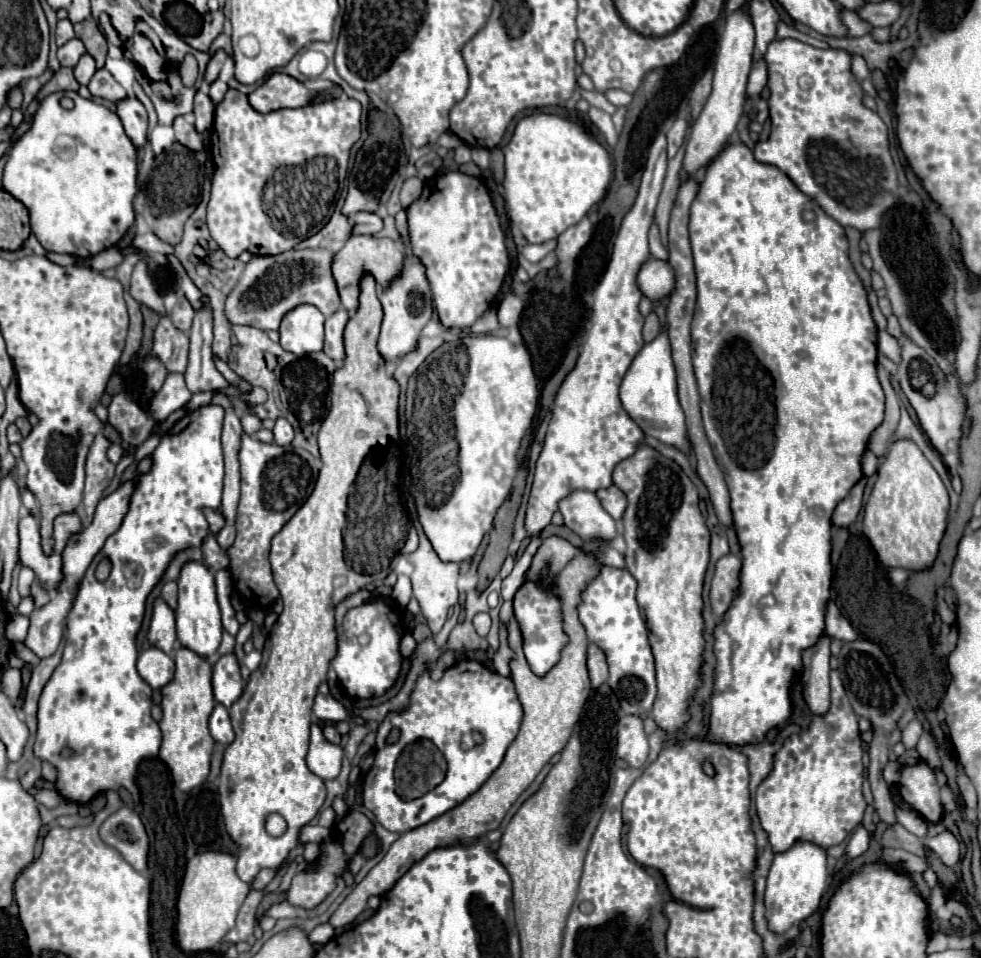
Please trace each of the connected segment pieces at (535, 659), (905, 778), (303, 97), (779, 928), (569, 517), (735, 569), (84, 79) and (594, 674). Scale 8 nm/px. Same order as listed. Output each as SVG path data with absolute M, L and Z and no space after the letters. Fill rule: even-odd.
M546 567L542 571L542 581L524 581L524 585L514 595L514 617L522 633L522 649L530 671L538 677L546 675L560 659L562 647L568 645L568 635L562 627L562 599L556 593L556 577Z
M924 763L906 765L900 777L900 795L902 799L916 809L926 821L940 821L942 803L940 803L940 787L936 783L934 771Z
M272 73L254 93L248 95L250 105L260 113L270 113L284 107L304 107L314 99L316 91L306 89L286 73Z
M798 841L788 851L776 853L774 863L768 873L768 885L766 885L766 919L772 931L784 933L788 931L794 921L806 919L812 915L828 885L828 869L826 869L826 849L818 847L810 841Z
M572 491L566 499L560 499L558 511L566 527L586 541L604 543L616 537L614 519L604 511L600 499L592 491Z
M724 555L716 563L716 573L712 579L712 589L710 589L710 601L712 601L712 611L718 619L722 619L722 615L732 605L732 599L738 595L740 569L742 569L742 559L736 555Z
M86 53L82 55L82 59L78 61L78 65L74 67L74 77L80 85L88 85L88 81L92 79L92 75L96 73L96 65L94 65L94 59Z
M594 643L588 647L588 671L590 671L592 687L600 687L606 681L608 675L606 653L600 647L594 647Z

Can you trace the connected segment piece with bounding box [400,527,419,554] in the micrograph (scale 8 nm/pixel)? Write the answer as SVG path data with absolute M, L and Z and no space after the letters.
M411 527L406 542L403 548L400 550L400 553L410 554L417 549L418 544L419 539L417 530L414 527Z

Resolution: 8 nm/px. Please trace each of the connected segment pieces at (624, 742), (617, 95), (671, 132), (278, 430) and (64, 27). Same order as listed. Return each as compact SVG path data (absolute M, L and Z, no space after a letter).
M626 715L618 723L618 745L616 753L630 767L642 767L648 757L648 737L642 727L642 719Z
M610 89L610 91L604 91L604 97L606 97L610 103L614 103L616 107L628 105L628 103L632 101L632 95L626 93L626 91L622 91L622 89Z
M676 119L676 121L672 123L672 127L668 129L668 157L670 157L670 159L676 155L676 151L678 151L680 145L684 143L686 129L688 129L686 119Z
M276 419L274 425L274 439L278 445L290 445L294 439L294 429L286 419Z
M68 19L64 21L58 21L58 29L56 29L56 43L58 47L68 43L70 39L74 39L74 29L72 29L72 23Z

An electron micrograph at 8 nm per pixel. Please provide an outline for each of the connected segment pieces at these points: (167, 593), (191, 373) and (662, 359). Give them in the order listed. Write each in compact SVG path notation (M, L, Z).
M166 583L162 589L162 599L168 603L170 609L176 609L176 597L178 597L176 583Z
M206 297L204 303L206 307L196 311L194 315L194 323L190 329L190 361L184 373L186 385L192 393L214 389L224 391L229 386L212 361L212 311Z
M662 327L660 335L646 343L642 351L634 357L632 365L628 367L622 385L620 385L620 401L622 407L628 411L628 415L640 425L640 429L646 435L656 437L664 445L672 445L680 449L682 453L690 453L692 443L686 437L686 421L684 411L678 403L678 391L676 391L676 371L670 355L670 343L668 343L668 329Z

